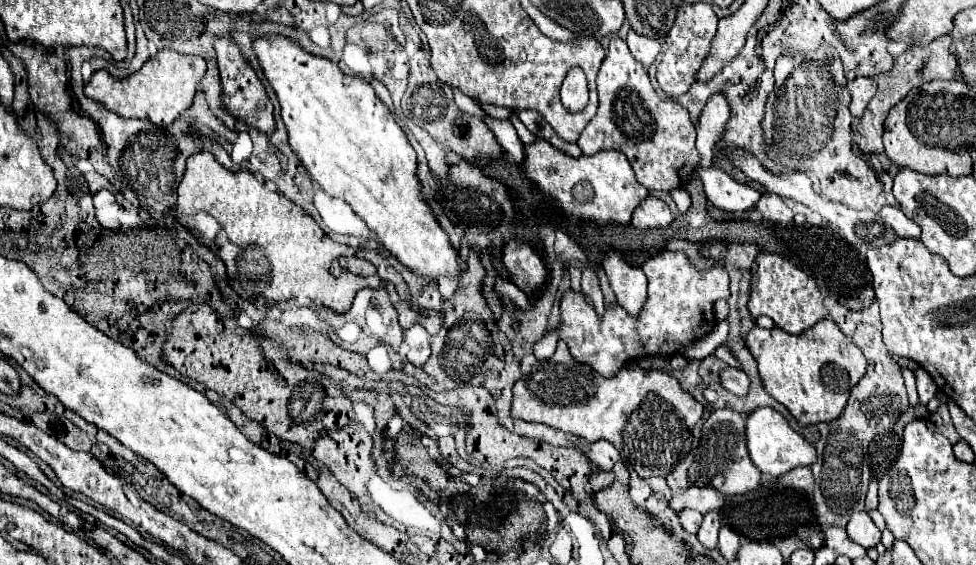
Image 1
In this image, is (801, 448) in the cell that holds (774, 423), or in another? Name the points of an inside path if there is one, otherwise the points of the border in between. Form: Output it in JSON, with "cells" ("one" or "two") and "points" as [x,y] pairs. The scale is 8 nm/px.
{"cells":"one","points":[[786,440]]}

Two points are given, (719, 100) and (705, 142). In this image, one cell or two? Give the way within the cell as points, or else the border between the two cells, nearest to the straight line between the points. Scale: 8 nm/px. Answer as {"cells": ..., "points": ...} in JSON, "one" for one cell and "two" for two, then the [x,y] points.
{"cells":"one","points":[[715,121]]}

